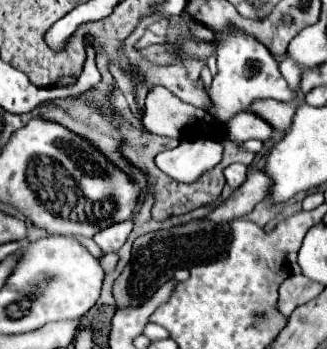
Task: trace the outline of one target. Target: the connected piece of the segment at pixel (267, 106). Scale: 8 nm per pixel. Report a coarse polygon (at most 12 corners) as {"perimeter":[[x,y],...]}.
{"perimeter":[[259,99],[253,113],[267,119],[275,131],[287,131],[297,105]]}

